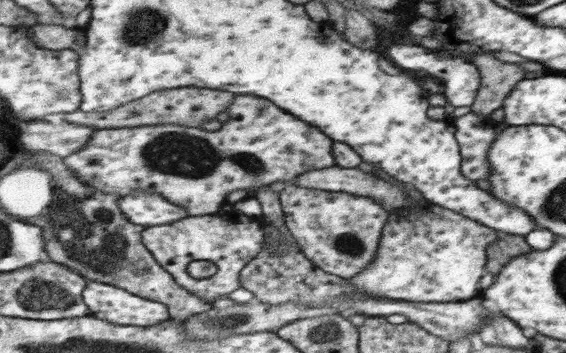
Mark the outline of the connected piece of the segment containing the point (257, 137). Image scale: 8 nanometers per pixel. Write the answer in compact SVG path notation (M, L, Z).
M238 96L230 106L230 120L215 132L202 128L186 128L178 124L164 126L138 126L118 129L97 130L83 150L63 160L65 167L72 170L85 186L103 194L128 197L137 191L155 193L166 201L174 202L188 210L188 217L219 214L232 192L242 190L253 194L274 182L294 183L298 176L310 170L334 166L330 146L332 140L318 128L302 122L288 112L280 110L266 98Z

